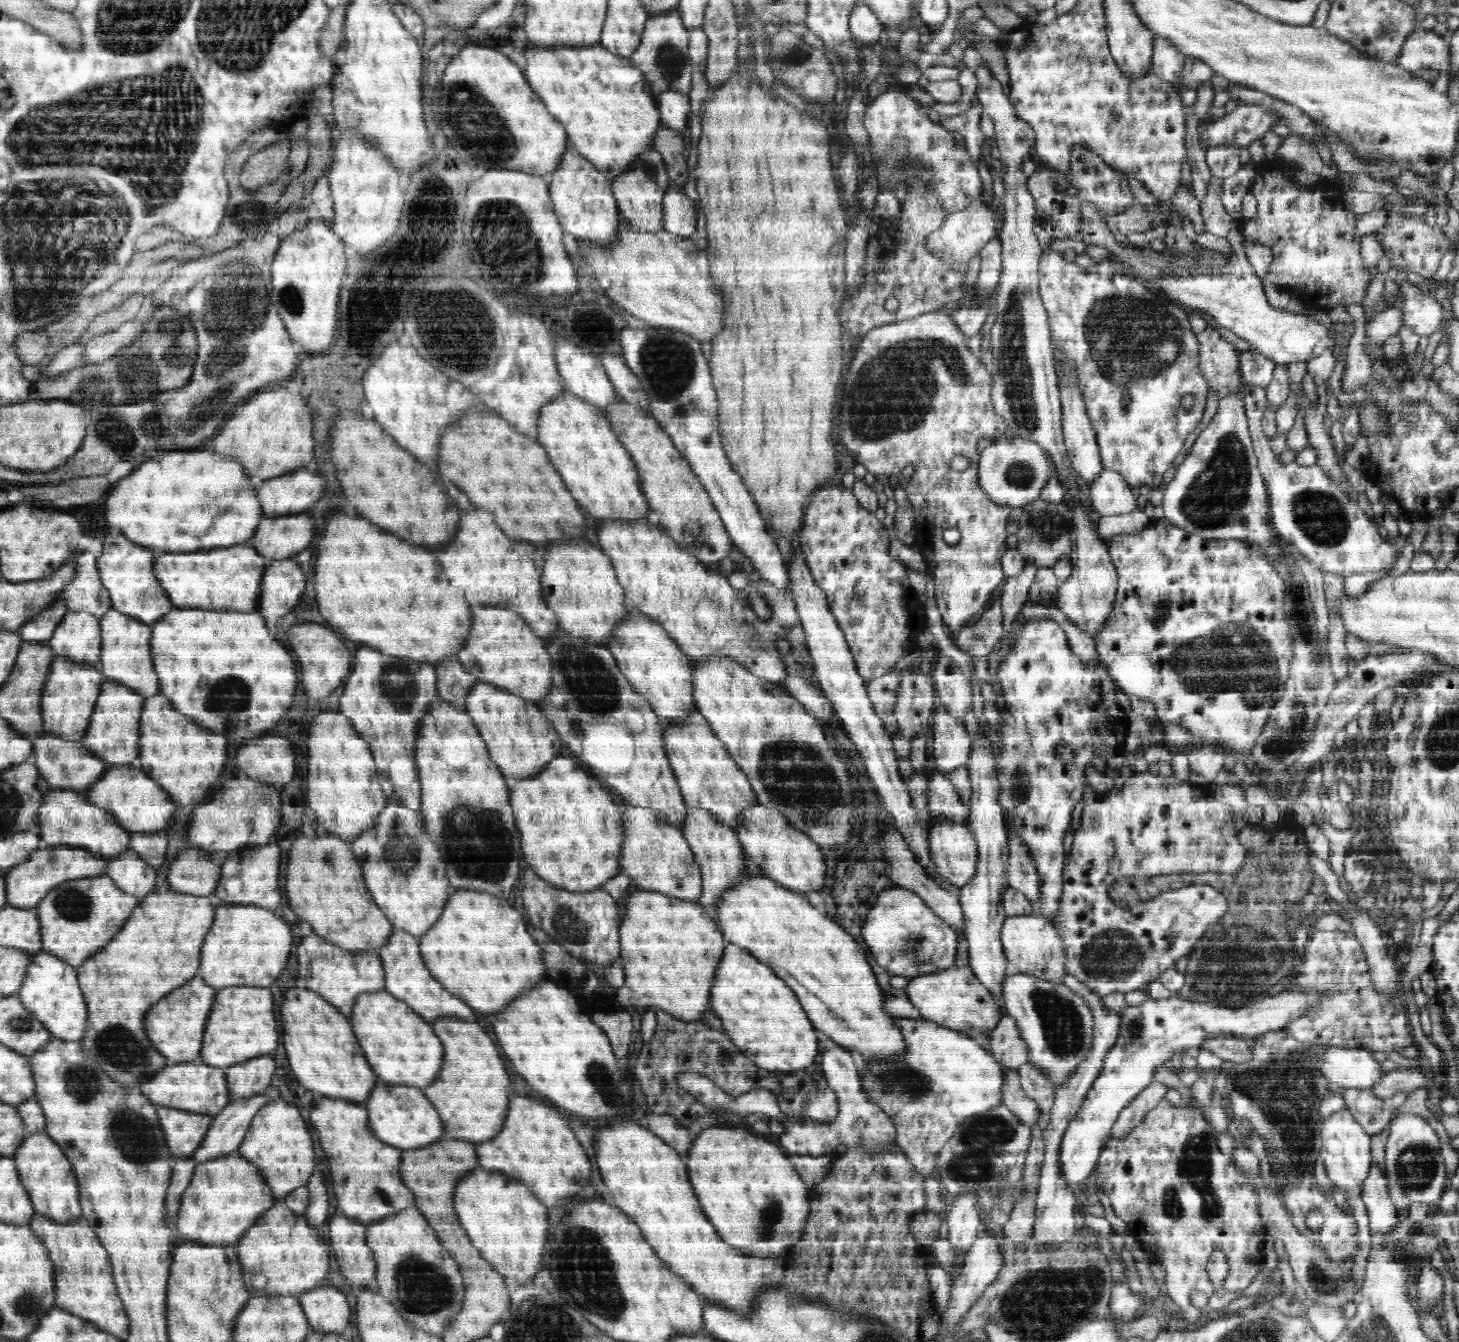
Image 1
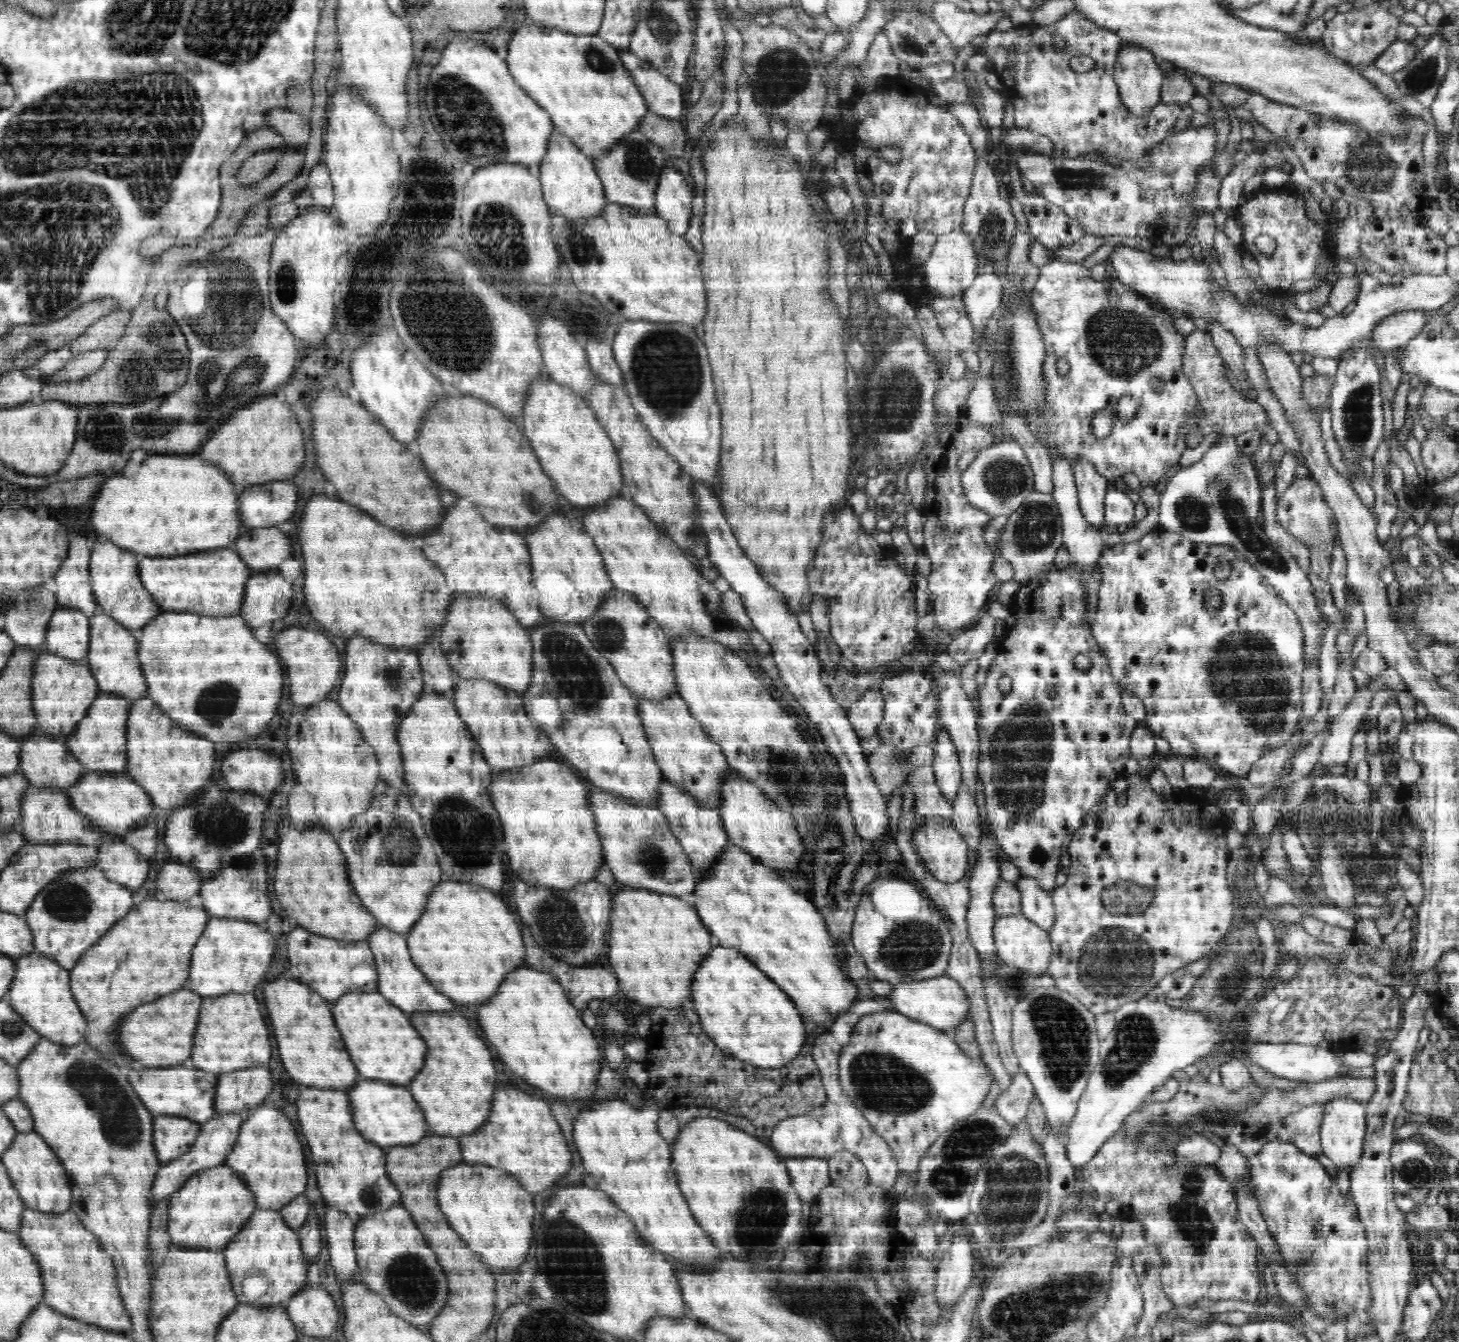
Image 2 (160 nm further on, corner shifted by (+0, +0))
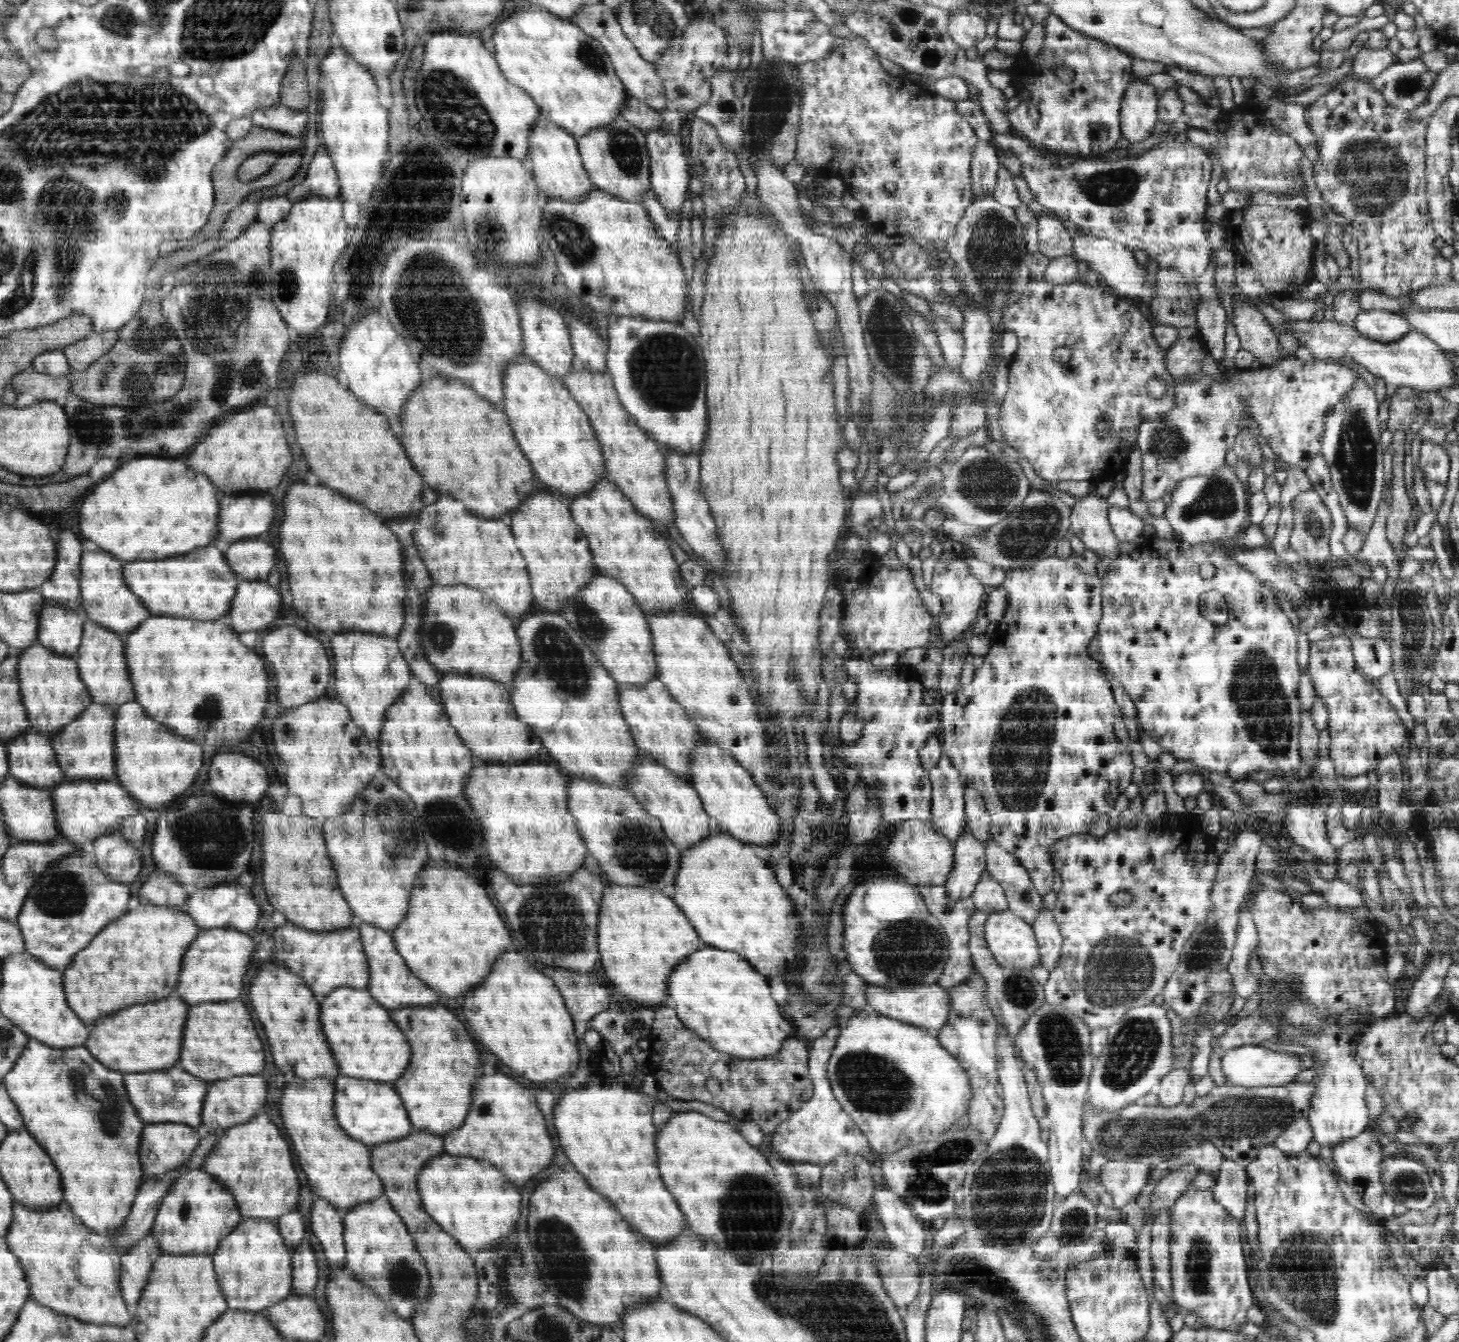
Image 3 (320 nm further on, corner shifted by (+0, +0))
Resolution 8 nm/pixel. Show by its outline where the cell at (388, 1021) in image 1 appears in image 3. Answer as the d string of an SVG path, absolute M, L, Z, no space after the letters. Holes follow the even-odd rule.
M338 987L321 1002L322 1030L326 1032L326 1040L330 1040L330 1048L334 1048L334 1056L338 1056L338 1072L342 1072L342 1076L392 1083L404 1074L412 1048L404 1038L405 1033L400 1032L401 1029L390 1020L392 1011L378 1004L367 988Z

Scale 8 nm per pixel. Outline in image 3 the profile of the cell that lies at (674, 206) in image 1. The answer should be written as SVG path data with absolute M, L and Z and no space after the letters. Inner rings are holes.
M662 129L648 131L646 146L651 166L651 187L663 208L671 214L671 218L680 220L681 209L687 198L688 182L691 179L688 173L687 156L684 155L684 147L679 136Z

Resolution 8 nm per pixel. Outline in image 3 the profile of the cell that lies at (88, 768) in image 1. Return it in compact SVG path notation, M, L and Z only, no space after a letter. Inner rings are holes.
M28 734L9 744L9 774L20 783L52 789L65 782L53 742L45 735Z

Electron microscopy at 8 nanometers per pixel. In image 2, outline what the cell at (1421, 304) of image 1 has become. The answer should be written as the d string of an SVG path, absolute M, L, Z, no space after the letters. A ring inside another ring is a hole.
M1408 310L1382 319L1380 324L1373 328L1374 332L1370 337L1376 348L1386 354L1408 345L1428 324L1424 319L1425 311Z

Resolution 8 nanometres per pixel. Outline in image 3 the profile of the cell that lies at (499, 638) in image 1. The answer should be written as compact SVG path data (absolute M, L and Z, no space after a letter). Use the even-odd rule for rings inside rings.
M434 584L425 598L422 611L420 646L425 652L426 660L441 674L457 673L457 675L481 676L492 681L508 684L516 678L521 664L521 645L517 637L517 625L513 619L490 598L484 591L467 586L442 586Z

